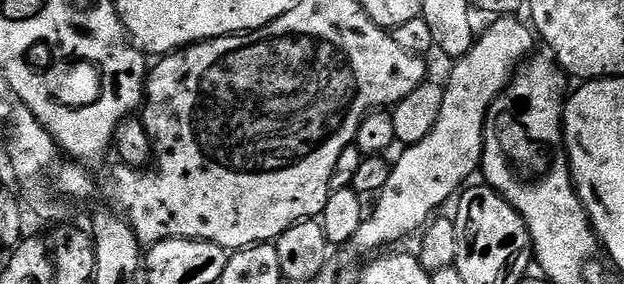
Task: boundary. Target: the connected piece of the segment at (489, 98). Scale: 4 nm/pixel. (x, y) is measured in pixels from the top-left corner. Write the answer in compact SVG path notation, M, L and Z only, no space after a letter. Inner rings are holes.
M518 16L494 18L491 26L483 34L481 31L475 37L470 51L451 65L454 67L450 70L450 83L445 83L444 86L444 105L440 108L440 120L436 120L436 128L432 128L432 132L428 132L424 140L405 147L398 159L393 159L388 184L384 184L384 188L377 195L378 203L375 204L374 211L371 214L369 211L368 217L360 224L356 234L340 246L344 261L352 262L361 254L370 256L383 248L393 247L390 246L393 242L402 242L410 237L413 239L441 211L438 209L450 197L451 201L473 179L470 178L473 174L479 173L488 112L499 94L510 85L518 67L535 53L536 35L525 21L521 22L522 20Z

